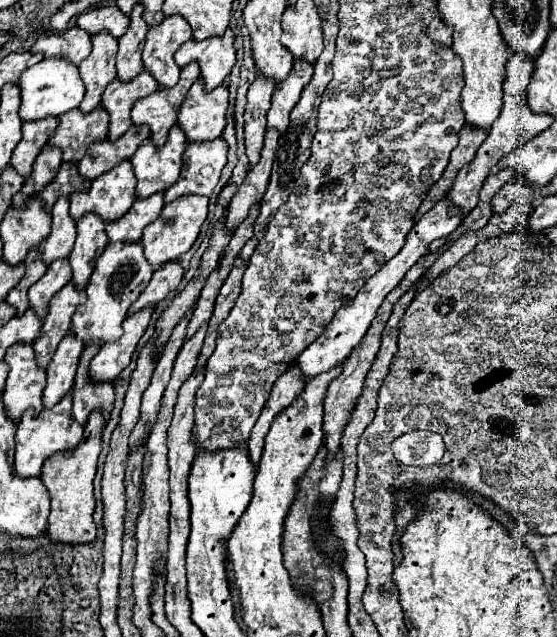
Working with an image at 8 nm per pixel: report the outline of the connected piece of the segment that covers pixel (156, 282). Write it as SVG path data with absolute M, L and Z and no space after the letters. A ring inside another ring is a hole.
M167 262L165 266L161 266L159 270L153 272L151 282L147 284L147 288L141 292L141 296L129 306L129 314L145 308L145 306L155 306L159 304L169 292L177 290L179 282L183 278L183 268L179 266L179 262Z

